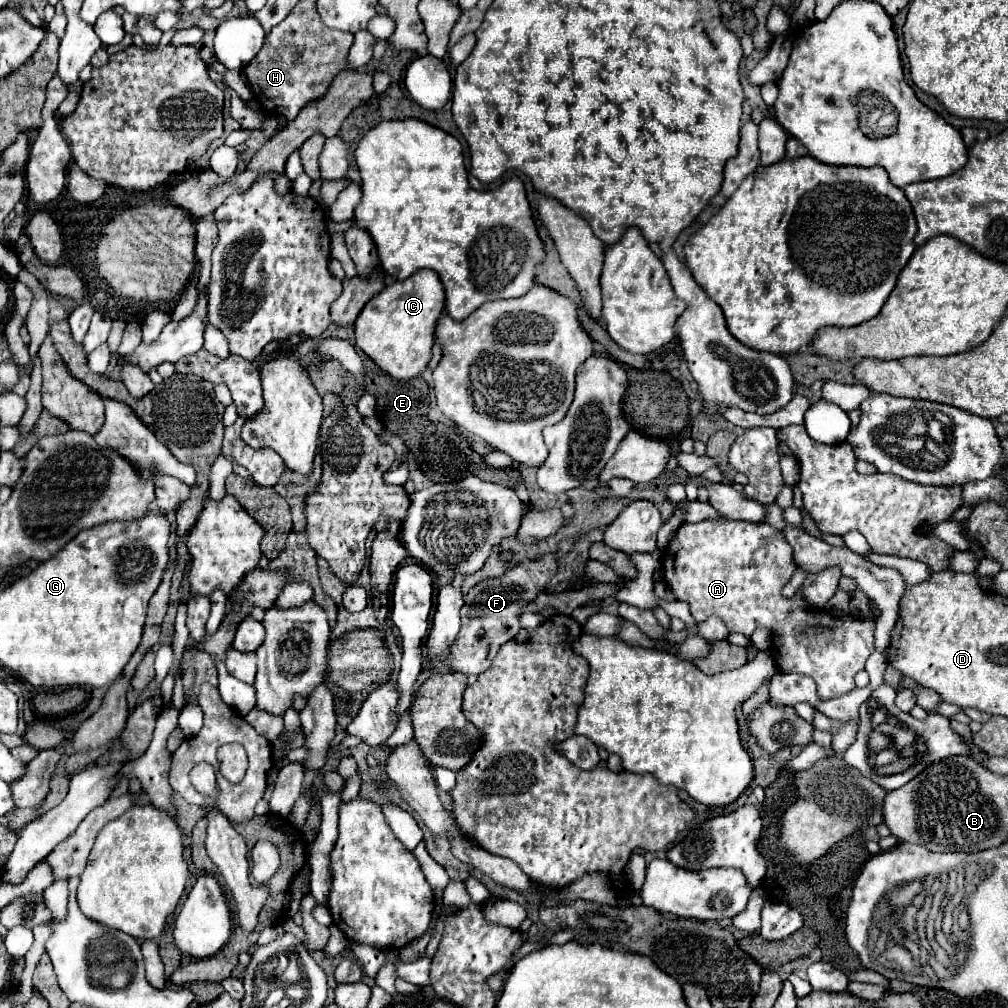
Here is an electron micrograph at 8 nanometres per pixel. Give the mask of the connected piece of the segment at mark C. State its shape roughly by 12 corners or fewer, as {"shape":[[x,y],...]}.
{"shape":[[432,270],[386,286],[356,346],[394,380],[432,356],[444,286]]}

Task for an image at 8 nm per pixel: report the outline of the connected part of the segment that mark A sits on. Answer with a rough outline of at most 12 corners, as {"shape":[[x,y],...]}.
{"shape":[[684,522],[664,580],[696,622],[772,632],[822,702],[854,688],[876,616],[812,610],[792,546],[754,522]]}

